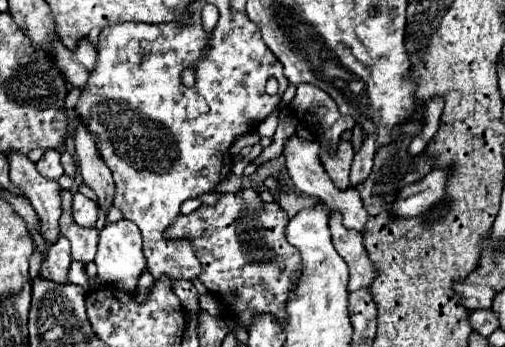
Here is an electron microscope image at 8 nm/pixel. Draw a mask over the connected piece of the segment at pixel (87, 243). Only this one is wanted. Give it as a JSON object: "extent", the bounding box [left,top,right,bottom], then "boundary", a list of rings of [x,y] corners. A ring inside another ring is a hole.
{"extent":[60,189,98,263],"boundary":[[[62,189],[62,215],[60,215],[60,233],[72,243],[72,261],[90,263],[96,255],[98,245],[98,229],[96,227],[80,227],[72,219],[72,193]]]}

